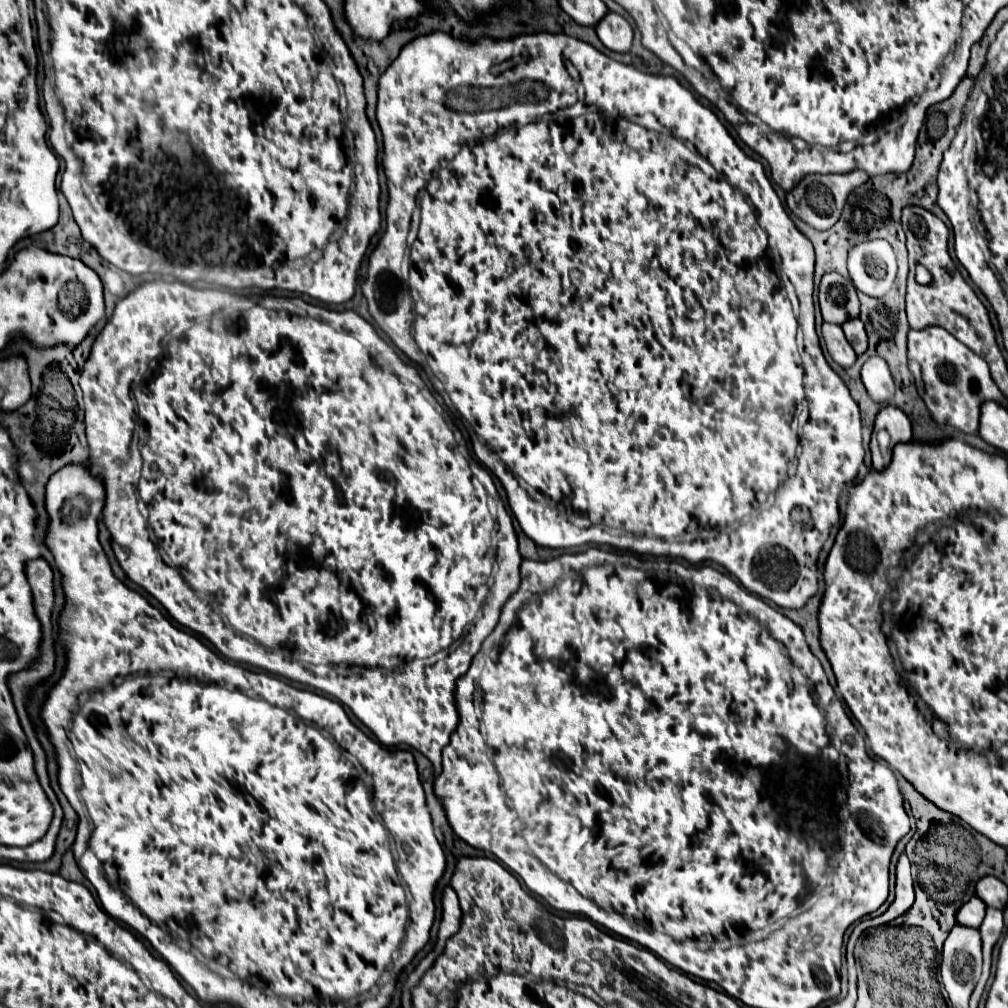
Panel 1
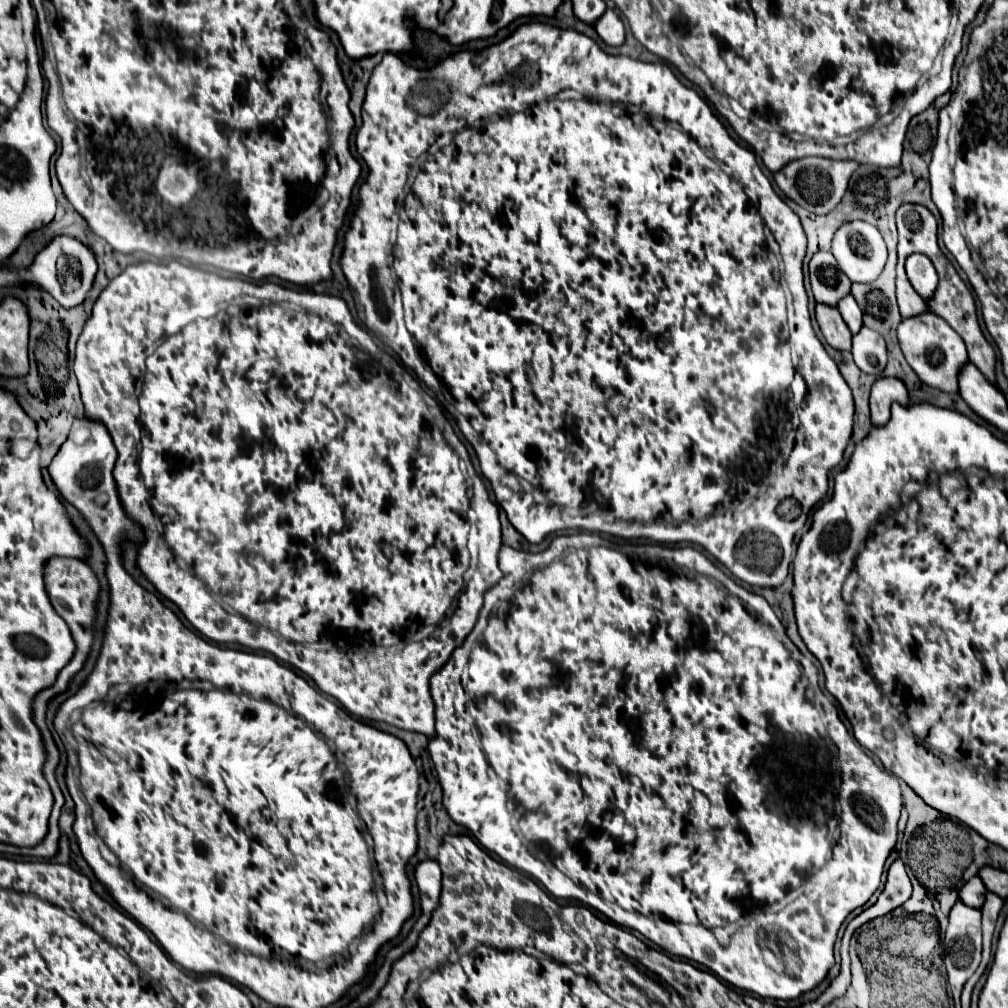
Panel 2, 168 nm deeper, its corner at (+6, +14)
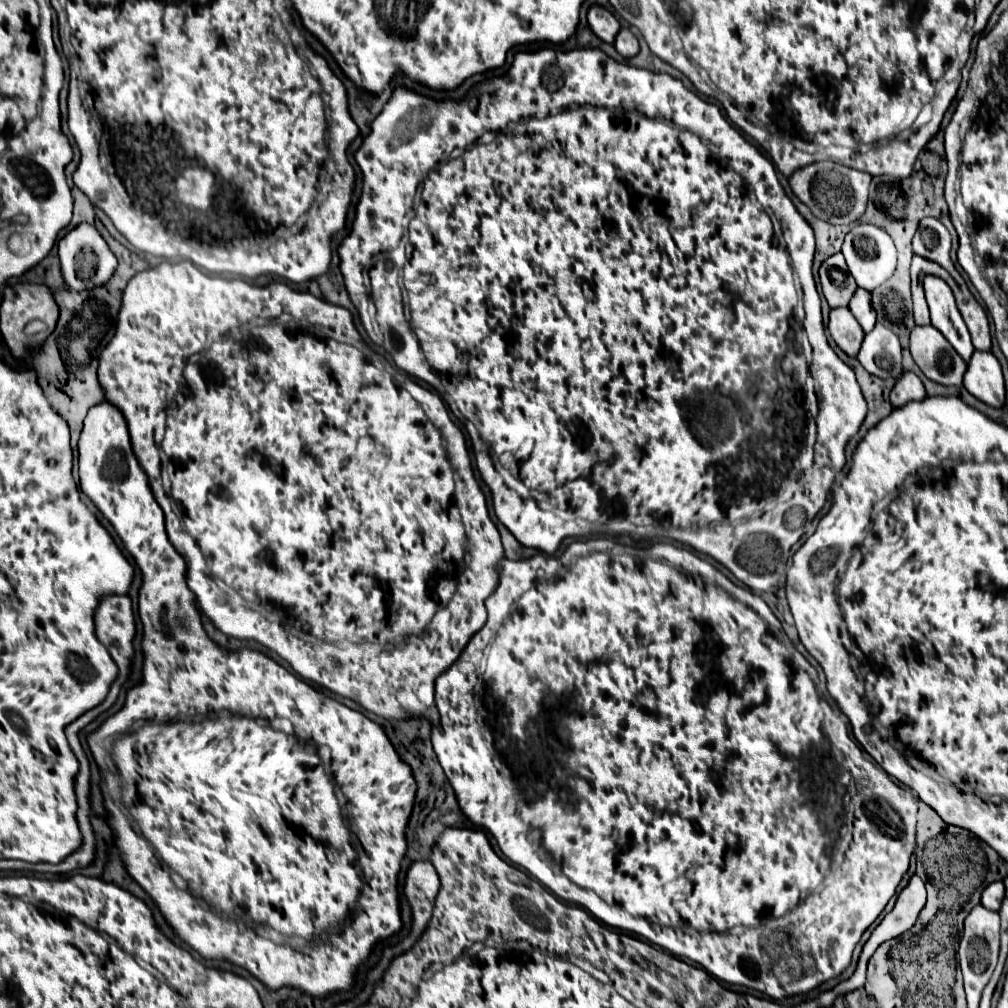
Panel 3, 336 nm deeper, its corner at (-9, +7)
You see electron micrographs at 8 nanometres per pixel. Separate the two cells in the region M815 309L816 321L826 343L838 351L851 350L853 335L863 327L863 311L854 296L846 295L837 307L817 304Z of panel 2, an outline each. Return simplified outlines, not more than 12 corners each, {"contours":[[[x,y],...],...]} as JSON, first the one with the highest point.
{"contours":[[[851,294],[837,308],[851,333],[863,327],[863,311]],[[817,304],[816,321],[826,343],[851,350],[853,333],[838,308]]]}

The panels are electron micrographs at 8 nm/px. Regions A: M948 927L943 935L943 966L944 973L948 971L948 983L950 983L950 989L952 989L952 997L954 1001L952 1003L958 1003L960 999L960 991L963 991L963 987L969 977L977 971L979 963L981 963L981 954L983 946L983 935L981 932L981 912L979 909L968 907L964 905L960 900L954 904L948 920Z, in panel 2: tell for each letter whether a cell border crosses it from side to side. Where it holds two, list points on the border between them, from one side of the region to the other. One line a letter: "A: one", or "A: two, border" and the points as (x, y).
A: one

